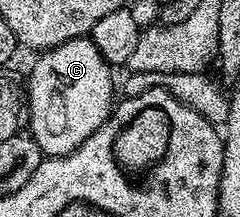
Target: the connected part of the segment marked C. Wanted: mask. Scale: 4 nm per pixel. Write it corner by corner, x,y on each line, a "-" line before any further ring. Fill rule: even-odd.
90,36
69,39
69,43
61,43
52,49
44,49
31,65
31,74
25,80
27,94
27,115
29,118
29,132
43,152
44,158
64,157
83,143
99,127
109,119
111,110
117,101
117,81
111,78
112,66
97,51

